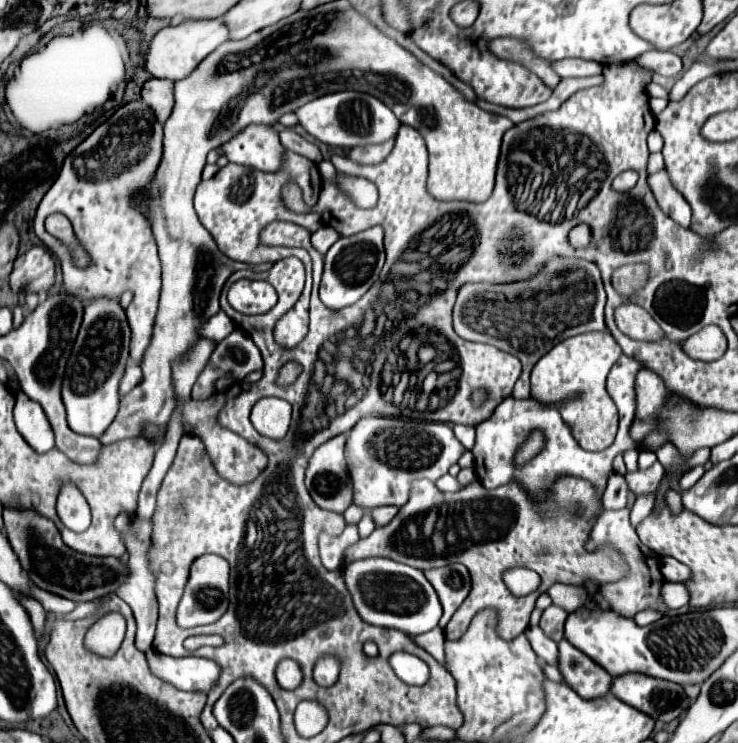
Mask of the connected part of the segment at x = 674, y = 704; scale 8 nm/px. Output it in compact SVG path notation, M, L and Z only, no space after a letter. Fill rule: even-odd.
M626 672L612 678L610 692L622 702L638 708L660 722L670 722L688 710L690 700L676 682L652 678L640 672Z

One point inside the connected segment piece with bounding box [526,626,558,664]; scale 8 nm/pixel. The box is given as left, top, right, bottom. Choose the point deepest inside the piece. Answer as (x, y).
(547, 650)

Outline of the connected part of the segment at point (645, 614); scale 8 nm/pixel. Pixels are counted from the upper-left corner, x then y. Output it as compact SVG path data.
M642 610L640 614L636 614L634 616L634 620L636 620L636 624L640 624L640 626L646 626L646 624L652 624L652 622L656 622L656 620L660 620L664 614L660 612L660 610Z

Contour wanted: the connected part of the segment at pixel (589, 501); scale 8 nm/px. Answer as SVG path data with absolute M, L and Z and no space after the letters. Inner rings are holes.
M568 475L560 476L552 486L550 498L542 504L532 502L532 498L522 490L518 482L504 484L489 494L472 494L472 490L484 490L484 486L474 480L460 492L446 494L440 492L430 480L422 478L412 482L412 492L406 506L398 510L398 514L388 526L376 528L368 538L358 540L354 546L348 547L345 562L364 560L370 556L384 556L402 564L410 564L418 570L436 568L442 566L442 562L462 562L470 572L471 590L466 602L462 602L462 606L456 610L456 614L446 626L446 638L453 640L466 632L470 620L478 610L484 608L496 608L500 612L498 634L504 640L512 640L529 627L534 602L552 584L608 584L616 582L622 576L624 560L620 553L610 547L593 553L586 552L584 548L602 502L590 482ZM511 490L517 490L514 499L518 507L517 513L516 510L508 510L508 502L504 502L504 499L510 499ZM518 490L522 492L522 499ZM572 506L582 506L582 510L574 512ZM512 514L520 518L512 518ZM514 566L538 572L542 578L540 588L528 596L514 596L502 580L502 572Z

